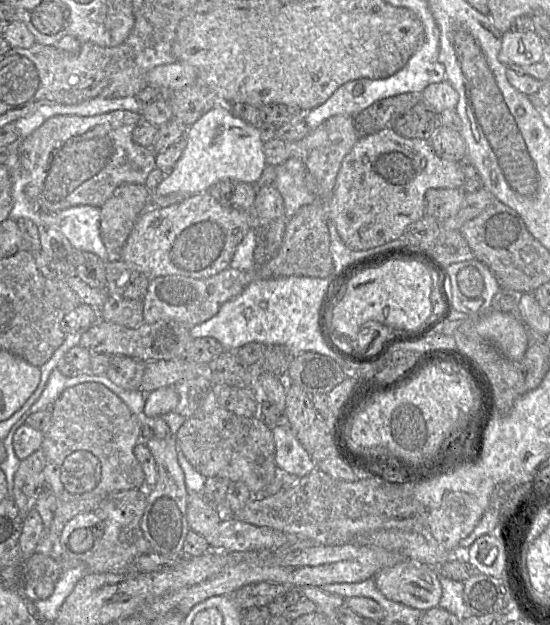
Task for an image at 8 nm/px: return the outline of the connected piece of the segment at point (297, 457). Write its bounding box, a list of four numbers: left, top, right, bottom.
[271,423,316,477]

